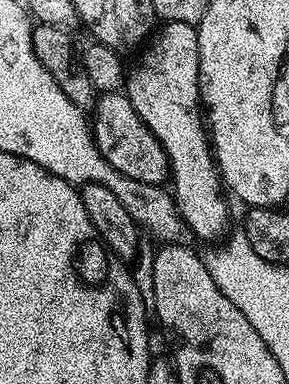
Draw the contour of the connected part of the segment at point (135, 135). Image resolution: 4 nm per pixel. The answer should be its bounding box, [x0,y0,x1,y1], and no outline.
[90,91,169,185]

